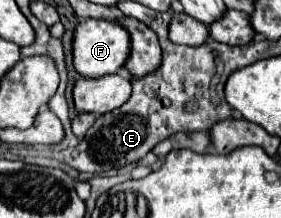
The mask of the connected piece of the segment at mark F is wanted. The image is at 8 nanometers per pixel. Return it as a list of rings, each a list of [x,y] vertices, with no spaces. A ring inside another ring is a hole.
[[[83,19],[75,29],[73,39],[73,63],[75,69],[83,77],[103,77],[117,73],[119,67],[125,65],[127,57],[131,53],[131,37],[123,25],[117,21],[105,21],[105,19]]]

